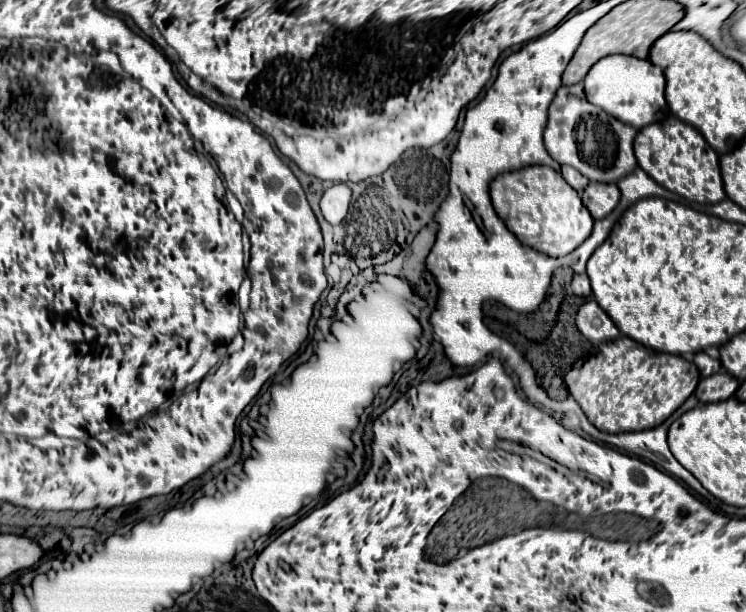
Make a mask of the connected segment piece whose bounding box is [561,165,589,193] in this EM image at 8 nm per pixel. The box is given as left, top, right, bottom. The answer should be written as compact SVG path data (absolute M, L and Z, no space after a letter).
M563 165L561 167L561 175L563 175L563 179L577 191L577 193L581 193L585 187L587 187L587 177L583 177L577 169L571 169L571 167L567 167L567 165Z

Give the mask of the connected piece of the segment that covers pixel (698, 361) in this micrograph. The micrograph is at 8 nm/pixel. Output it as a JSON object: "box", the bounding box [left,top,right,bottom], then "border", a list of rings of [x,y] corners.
{"box":[695,353,721,377],"border":[[[697,353],[697,355],[695,355],[695,365],[699,367],[701,377],[709,377],[709,375],[721,371],[721,361],[709,357],[707,353]]]}

